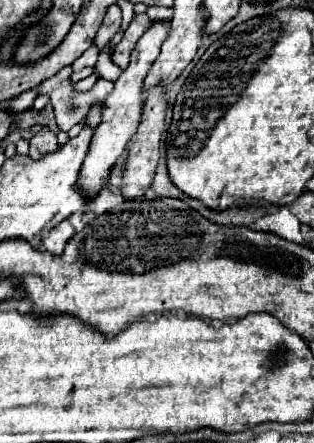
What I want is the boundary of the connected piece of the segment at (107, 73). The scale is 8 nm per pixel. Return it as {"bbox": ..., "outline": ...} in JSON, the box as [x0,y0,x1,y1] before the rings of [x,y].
{"bbox":[95,44,122,82],"outline":[[[108,44],[100,53],[95,65],[95,69],[99,72],[100,76],[106,80],[116,82],[120,75],[122,74],[122,70],[114,65],[109,57],[108,48],[110,44]]]}

